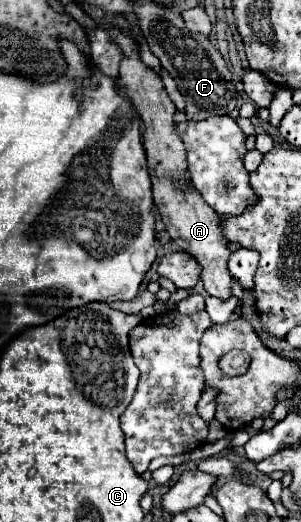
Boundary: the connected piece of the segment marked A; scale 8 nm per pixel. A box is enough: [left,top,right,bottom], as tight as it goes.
[106,28,232,300]

